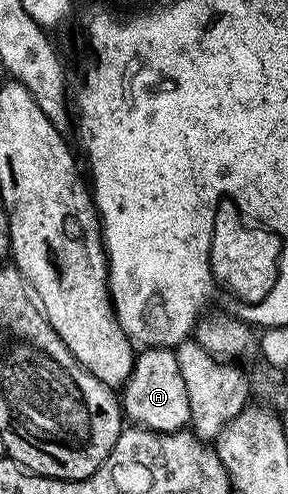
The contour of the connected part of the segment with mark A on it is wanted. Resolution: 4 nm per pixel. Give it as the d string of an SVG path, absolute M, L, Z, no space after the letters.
M148 347L135 354L132 374L122 387L122 413L133 426L152 429L155 433L179 433L190 422L190 403L186 395L186 379L182 379L180 366L176 364L176 354L168 347Z

